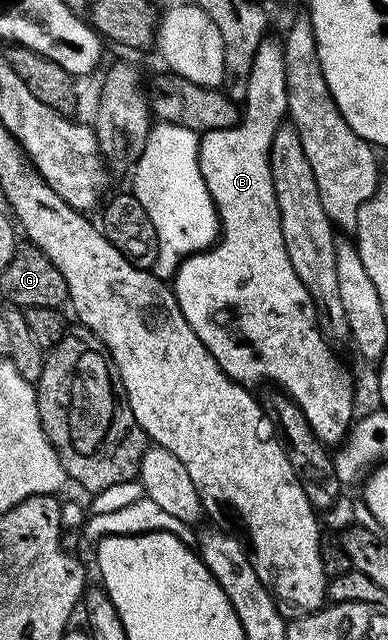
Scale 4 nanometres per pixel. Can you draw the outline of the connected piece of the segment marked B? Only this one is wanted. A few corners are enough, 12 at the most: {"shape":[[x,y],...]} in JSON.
{"shape":[[284,43],[236,125],[200,135],[218,241],[171,283],[214,360],[277,382],[325,447],[352,378],[282,240],[270,144]]}

